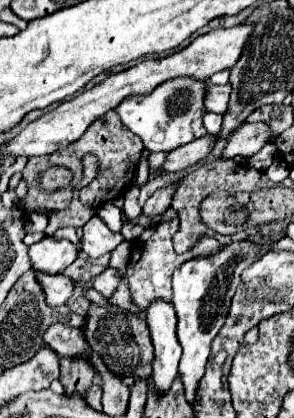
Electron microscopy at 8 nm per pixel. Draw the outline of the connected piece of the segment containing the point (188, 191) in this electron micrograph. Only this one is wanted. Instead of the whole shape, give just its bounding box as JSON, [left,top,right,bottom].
[173,159,273,253]

